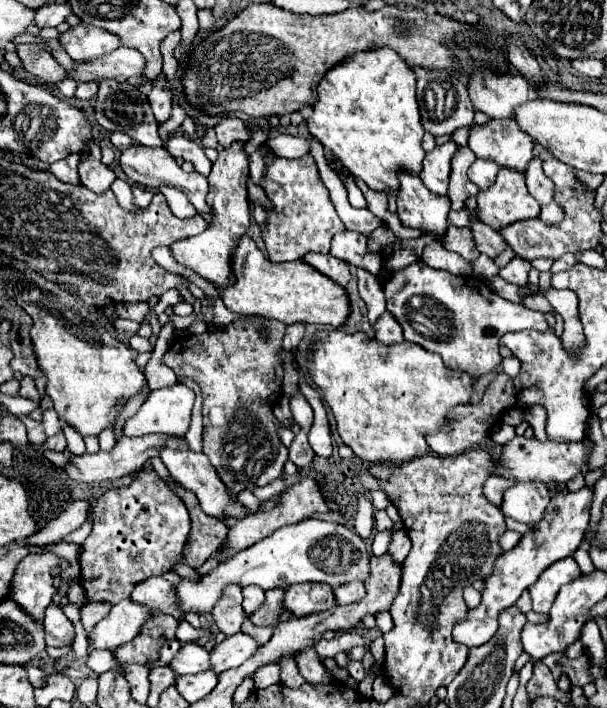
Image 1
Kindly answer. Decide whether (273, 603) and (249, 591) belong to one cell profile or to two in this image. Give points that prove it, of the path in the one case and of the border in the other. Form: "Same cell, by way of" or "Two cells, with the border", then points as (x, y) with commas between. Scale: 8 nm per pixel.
Two cells, with the border (247, 615), (250, 615), (252, 612), (255, 612), (255, 609), (258, 609), (264, 603), (265, 591)

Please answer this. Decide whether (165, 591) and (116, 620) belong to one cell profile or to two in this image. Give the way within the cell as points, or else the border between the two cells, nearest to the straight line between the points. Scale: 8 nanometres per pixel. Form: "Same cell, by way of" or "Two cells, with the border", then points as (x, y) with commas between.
Two cells, with the border (131, 600), (139, 602), (140, 604), (149, 605), (151, 609), (159, 609), (160, 611)

